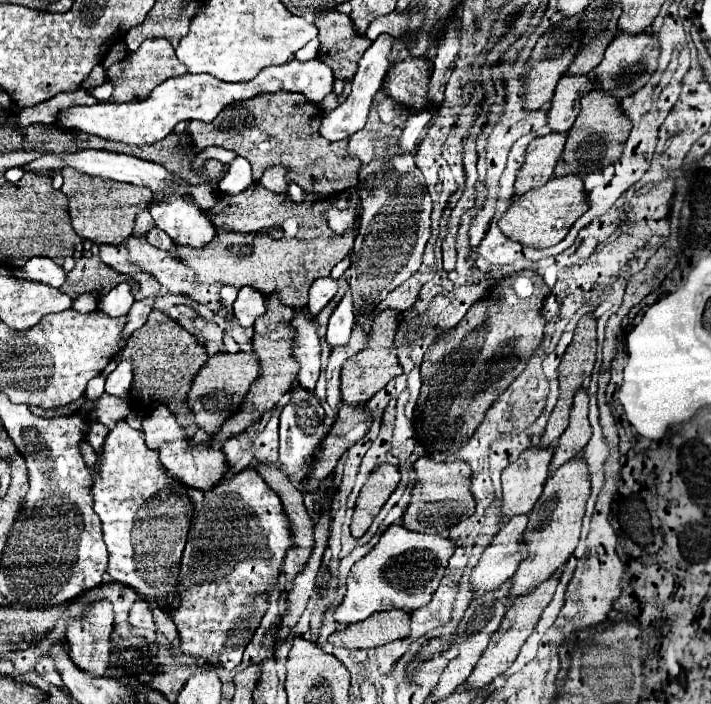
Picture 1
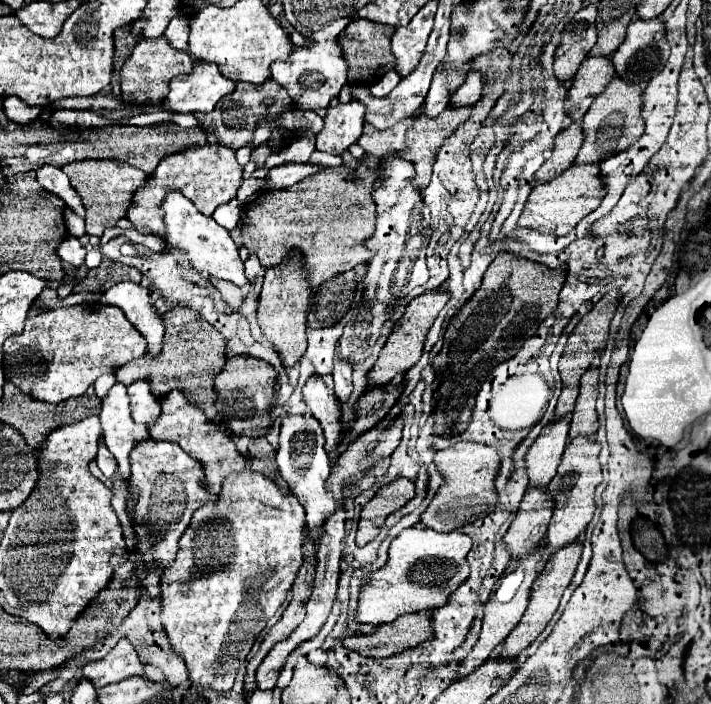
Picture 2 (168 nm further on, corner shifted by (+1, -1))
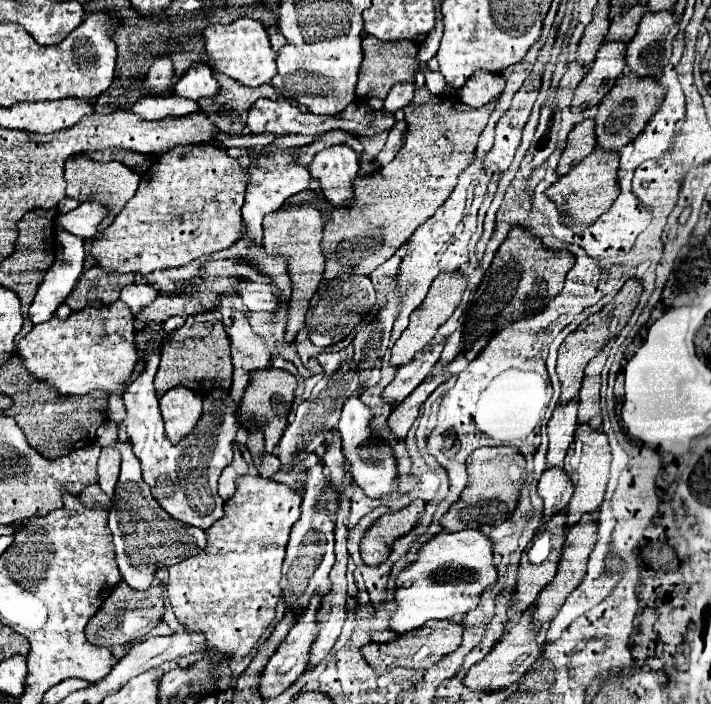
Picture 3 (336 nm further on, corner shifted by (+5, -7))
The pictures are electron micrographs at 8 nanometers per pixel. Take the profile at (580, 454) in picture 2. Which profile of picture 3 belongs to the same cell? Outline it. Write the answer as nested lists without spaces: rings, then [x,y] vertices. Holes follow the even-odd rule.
[[[579,425],[575,431],[575,439],[571,443],[571,447],[567,449],[565,455],[565,463],[563,463],[563,471],[567,471],[575,491],[571,497],[571,503],[565,511],[567,517],[567,529],[577,523],[583,515],[591,515],[599,509],[603,495],[605,495],[605,485],[609,479],[609,463],[611,463],[611,453],[609,453],[609,445],[607,445],[607,437],[605,433],[591,429],[589,425]]]

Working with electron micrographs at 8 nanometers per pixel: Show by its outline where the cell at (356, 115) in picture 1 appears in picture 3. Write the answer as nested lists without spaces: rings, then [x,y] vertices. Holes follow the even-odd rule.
[[[335,145],[319,151],[309,173],[321,181],[321,191],[335,207],[349,205],[351,183],[359,173],[359,155],[349,145]]]

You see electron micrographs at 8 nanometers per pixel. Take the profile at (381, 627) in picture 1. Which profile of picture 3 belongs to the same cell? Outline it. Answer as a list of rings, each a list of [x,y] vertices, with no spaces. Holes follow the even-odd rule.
[[[447,619],[445,621],[429,621],[429,623],[425,623],[425,627],[421,627],[417,631],[409,631],[405,635],[399,635],[391,643],[367,643],[361,647],[361,653],[373,669],[393,669],[393,667],[429,669],[443,655],[447,655],[459,647],[461,631],[463,631],[463,627],[459,625],[459,621],[453,621],[453,619],[451,621],[447,621]],[[401,643],[409,643],[409,645],[401,647]]]

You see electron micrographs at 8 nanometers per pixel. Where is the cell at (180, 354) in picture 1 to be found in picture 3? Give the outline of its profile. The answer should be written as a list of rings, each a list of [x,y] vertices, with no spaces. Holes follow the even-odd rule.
[[[205,311],[187,317],[181,329],[175,329],[167,335],[163,343],[161,365],[155,375],[155,389],[159,395],[163,395],[173,387],[183,385],[205,397],[209,395],[209,391],[215,391],[217,387],[229,391],[231,375],[233,375],[233,365],[231,365],[229,337],[225,333],[225,327],[215,311]]]

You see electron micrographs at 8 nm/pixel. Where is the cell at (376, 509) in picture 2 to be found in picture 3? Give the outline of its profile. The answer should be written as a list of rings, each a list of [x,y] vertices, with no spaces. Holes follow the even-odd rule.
[[[415,499],[411,505],[407,505],[401,511],[381,515],[365,531],[359,545],[365,565],[379,565],[381,561],[385,561],[393,541],[417,525],[423,509],[425,509],[425,503],[421,499]]]

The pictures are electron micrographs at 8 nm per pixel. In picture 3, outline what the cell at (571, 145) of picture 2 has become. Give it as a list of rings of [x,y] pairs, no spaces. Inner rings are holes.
[[[587,119],[579,123],[567,137],[567,145],[561,153],[557,175],[569,173],[577,163],[581,163],[589,153],[595,149],[595,131],[593,131],[593,119]]]

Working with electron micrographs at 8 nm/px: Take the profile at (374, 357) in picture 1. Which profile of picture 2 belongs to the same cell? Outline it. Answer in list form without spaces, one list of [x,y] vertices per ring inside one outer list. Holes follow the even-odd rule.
[[[439,287],[439,289],[431,289],[431,291],[421,293],[419,297],[415,297],[407,305],[407,311],[401,317],[401,321],[395,325],[395,329],[393,329],[393,333],[391,333],[391,337],[389,337],[383,353],[381,353],[381,357],[377,359],[377,363],[373,365],[373,369],[369,371],[369,381],[373,385],[385,385],[385,381],[393,381],[393,379],[401,377],[405,371],[409,371],[421,359],[429,327],[437,319],[439,311],[447,305],[447,301],[449,301],[449,291],[443,289],[443,287]]]

